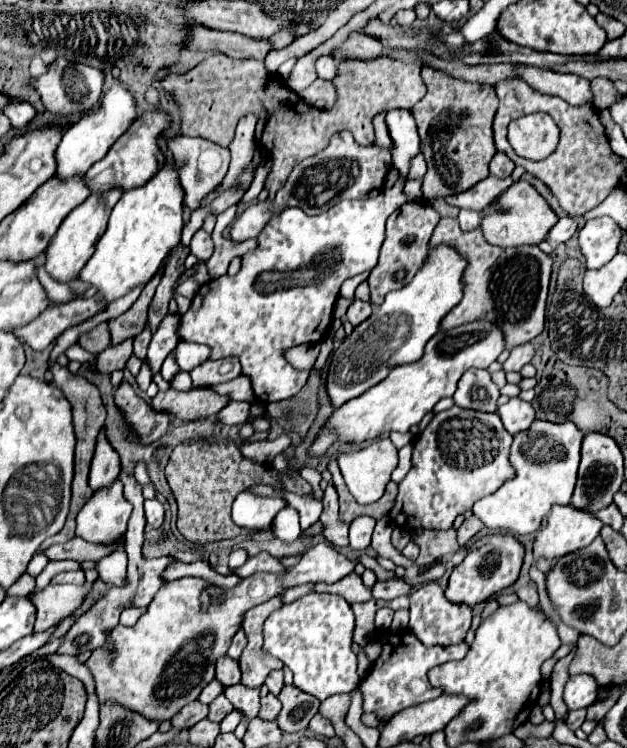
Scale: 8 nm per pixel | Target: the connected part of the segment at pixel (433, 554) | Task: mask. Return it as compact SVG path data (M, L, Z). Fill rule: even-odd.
M419 529L410 532L411 540L419 544L421 554L415 560L417 566L429 564L439 556L447 556L447 554L455 554L459 550L457 544L457 536L455 530L445 530L445 532L431 532L431 530Z

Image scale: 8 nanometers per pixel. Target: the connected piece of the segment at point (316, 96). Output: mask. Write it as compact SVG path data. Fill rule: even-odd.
M317 78L305 92L301 92L303 100L307 100L307 104L315 104L317 100L325 102L325 110L333 108L333 104L337 102L337 92L335 92L335 84L333 80L321 80Z

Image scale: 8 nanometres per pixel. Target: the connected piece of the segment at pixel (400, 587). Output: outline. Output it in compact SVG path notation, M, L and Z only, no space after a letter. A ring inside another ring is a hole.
M377 580L377 584L373 586L373 598L381 598L381 600L393 600L397 596L405 596L411 594L413 586L407 584L405 580Z

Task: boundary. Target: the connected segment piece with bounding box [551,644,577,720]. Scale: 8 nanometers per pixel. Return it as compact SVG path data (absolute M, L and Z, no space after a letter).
M573 644L573 650L565 658L557 660L557 664L553 668L553 674L551 674L551 706L555 710L557 720L567 716L567 706L563 702L563 688L569 680L569 664L575 658L575 652L577 652L577 644Z

